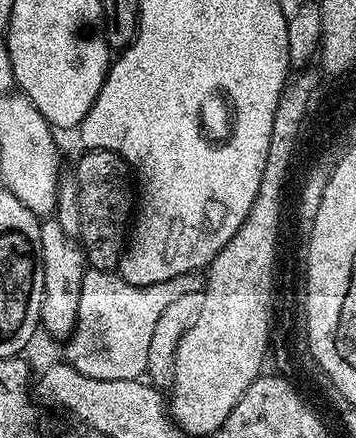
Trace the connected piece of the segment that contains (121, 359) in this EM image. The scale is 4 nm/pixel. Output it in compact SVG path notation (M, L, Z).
M89 268L82 279L82 300L78 302L77 326L83 327L72 334L71 364L88 377L113 381L126 379L135 381L148 371L146 355L150 352L150 338L154 336L154 325L170 303L182 299L187 293L199 293L205 288L203 272L183 273L157 285L138 287L126 283L115 272L100 273Z

